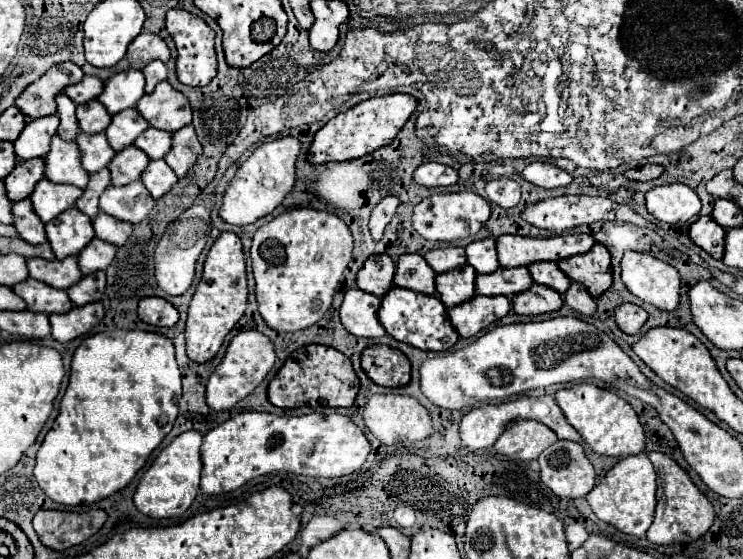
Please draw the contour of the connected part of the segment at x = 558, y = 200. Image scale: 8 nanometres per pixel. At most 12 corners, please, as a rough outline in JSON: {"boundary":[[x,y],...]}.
{"boundary":[[561,195],[527,205],[521,217],[553,233],[619,219],[651,221],[629,205],[589,195]]}

